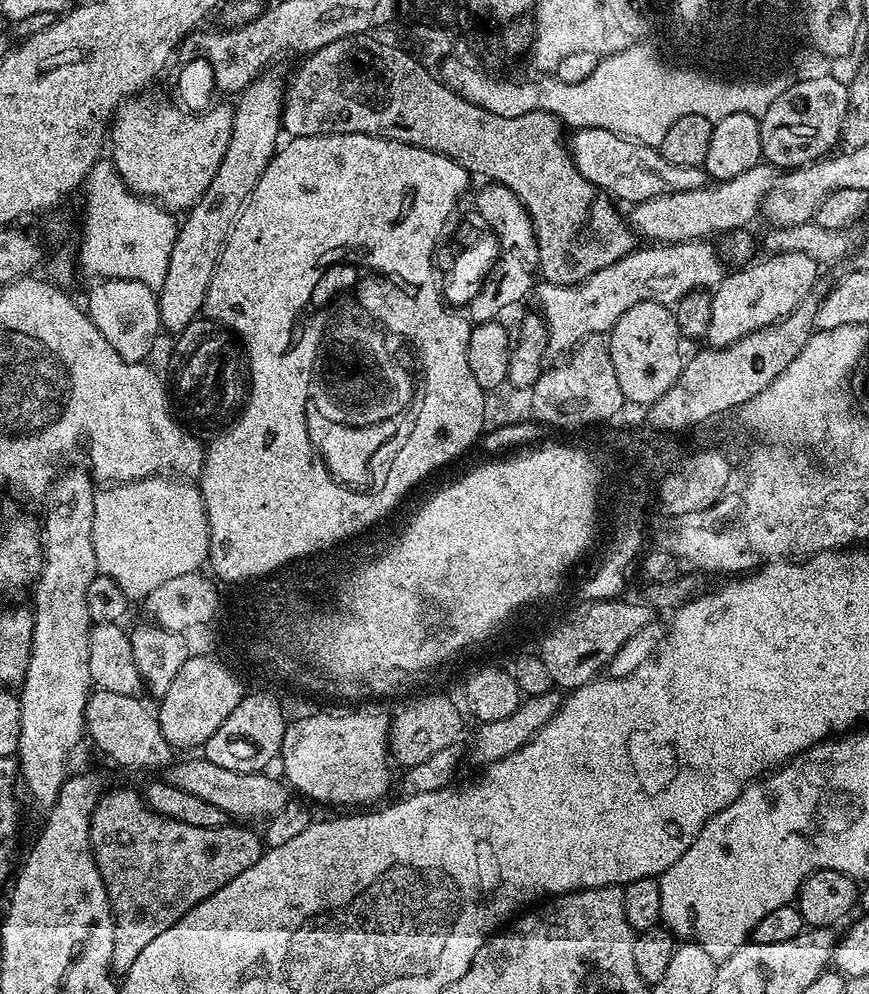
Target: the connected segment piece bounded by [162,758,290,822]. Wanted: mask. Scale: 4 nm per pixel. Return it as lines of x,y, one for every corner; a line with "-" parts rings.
197,758
197,760
180,760
163,769
163,783
174,786
178,790
186,790
186,794
194,794
194,798
202,798
202,802
210,802
210,806
218,806
225,817
240,818
242,822
252,822
259,816
271,818
282,811
290,802
290,792
283,779
268,776
264,772
239,772
225,770
223,766
214,766
214,762

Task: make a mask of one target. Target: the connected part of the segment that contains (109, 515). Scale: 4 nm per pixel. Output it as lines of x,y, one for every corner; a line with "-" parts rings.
167,475
147,476
144,480
132,480
129,484
114,484
99,489
94,498
94,526
92,527
92,541
94,542
94,558
96,570
101,576
114,578
118,586
122,586
122,594
128,596
129,601
143,602
152,590
167,582
170,578
181,577
182,574
199,572
205,567
208,558
208,519
206,518
206,506
202,502
202,494
199,487
190,485
180,478
169,478

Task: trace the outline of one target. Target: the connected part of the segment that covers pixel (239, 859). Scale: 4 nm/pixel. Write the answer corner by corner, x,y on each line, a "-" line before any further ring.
120,788
117,792
108,790
101,795
100,800
96,803
95,810
92,811
92,818
88,822
88,837
92,843
92,857
98,866
98,874
102,874
102,882
106,886
106,894
112,907
112,921
114,922
113,973
123,974
128,972
130,966
134,966
134,958
138,958
138,954
142,954
142,950
150,942
154,942
154,938
158,938
158,934
162,934
162,930
170,930
170,926
174,926
174,922
178,922
178,918
182,918
182,914
194,910
194,906
198,906
198,902
210,898
210,894
214,894
214,890
222,890
222,886
226,886
226,882
230,882
230,878
238,878
238,874
242,874
242,870
247,870
249,866
254,866
254,862
258,862
262,851
261,837
257,833
255,836
248,829
251,827
248,826
238,826
242,828
228,827
203,828
202,826
190,826
186,822
171,820
169,816
159,816
156,811
148,807
141,795
136,793
135,796
128,788

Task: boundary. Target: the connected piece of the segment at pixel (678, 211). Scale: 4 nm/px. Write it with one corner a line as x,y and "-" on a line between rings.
761,162
755,164
750,170
746,170
746,174
738,174
738,178
730,178
729,180
725,180
723,182
712,182
703,188
699,188
698,190
690,190
689,192
683,192
682,194
666,194
665,196
659,196
658,198
650,198
646,202
642,202
641,204
633,204
631,205
630,211
632,213
627,213
626,219
632,229
633,232
636,233
637,237
646,239
648,242
659,242
660,244
682,244
686,240
699,240
703,241
705,238
712,238
708,236
716,236
715,238
723,237
725,234
730,232
738,232
749,227
748,223
751,222
752,219
755,218
756,214
761,211
764,199
767,194
769,194
770,190
776,184
778,179
777,169
773,168
771,164
767,162

